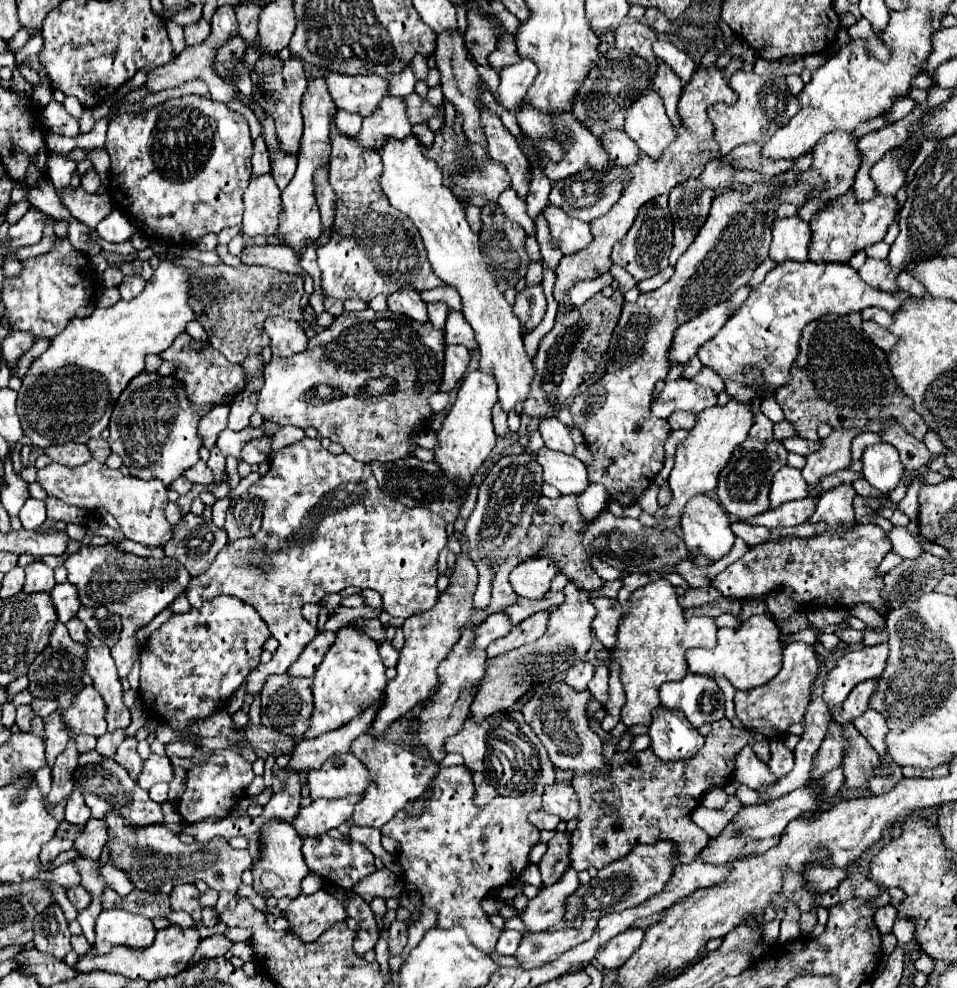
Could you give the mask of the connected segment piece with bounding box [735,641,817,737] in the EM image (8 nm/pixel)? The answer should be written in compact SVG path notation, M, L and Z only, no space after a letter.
M793 643L783 649L783 667L767 685L749 689L749 691L737 691L735 693L735 713L741 719L741 723L757 731L765 737L779 737L787 733L787 729L793 723L801 723L807 703L809 703L809 687L817 677L817 659L815 651L807 643Z

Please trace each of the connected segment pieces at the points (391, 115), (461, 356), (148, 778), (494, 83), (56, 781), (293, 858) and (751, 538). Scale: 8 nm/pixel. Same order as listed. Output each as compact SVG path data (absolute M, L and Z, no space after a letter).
M385 97L381 109L373 117L363 119L363 127L355 137L361 145L375 149L381 145L381 137L407 137L413 129L413 123L407 115L407 105L403 97Z
M445 345L445 373L439 391L451 391L469 365L469 351L461 345Z
M151 753L151 755L145 759L143 767L141 767L141 773L139 773L139 777L137 777L137 783L139 783L139 787L143 787L143 789L151 789L155 783L159 783L159 781L169 783L171 779L173 779L173 767L171 767L169 757Z
M479 66L478 71L482 80L486 83L490 92L493 94L495 101L497 101L497 105L501 105L501 101L499 101L499 96L497 94L498 86L500 83L499 73L490 67L483 66Z
M69 733L69 745L65 751L57 757L53 765L53 789L49 793L49 801L61 801L61 797L69 797L71 793L71 775L77 767L79 761L79 751L77 751L77 733Z
M279 817L275 819L269 819L265 825L261 825L261 857L259 861L253 865L253 889L267 897L267 889L261 887L259 883L259 875L263 871L273 871L275 875L279 875L283 879L283 885L281 885L281 897L283 895L289 895L289 897L297 897L301 893L301 887L299 883L302 882L305 875L309 873L309 869L305 864L304 858L301 857L301 837L297 835L297 831L287 823L287 821L281 821Z
M745 521L733 523L731 529L733 529L733 533L739 535L749 547L757 545L759 539L769 539L769 537L771 537L771 529L765 529L765 527L753 527L753 525L745 523Z

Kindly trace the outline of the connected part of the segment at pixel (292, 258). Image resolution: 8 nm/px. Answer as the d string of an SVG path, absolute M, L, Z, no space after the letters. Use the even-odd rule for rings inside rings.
M253 245L253 247L247 247L247 249L243 249L241 261L247 265L273 267L273 269L293 273L293 275L299 275L301 279L305 279L305 271L301 267L299 255L287 245L265 245L265 247Z

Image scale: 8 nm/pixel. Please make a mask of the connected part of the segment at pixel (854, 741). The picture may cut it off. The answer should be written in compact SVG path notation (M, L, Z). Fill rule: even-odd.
M851 723L845 725L845 729L849 729L849 739L851 739L849 753L843 759L845 785L851 787L855 793L867 793L869 791L869 785L867 785L869 783L869 775L877 767L879 755L869 745L869 741L865 741L865 737L861 737L853 729Z

